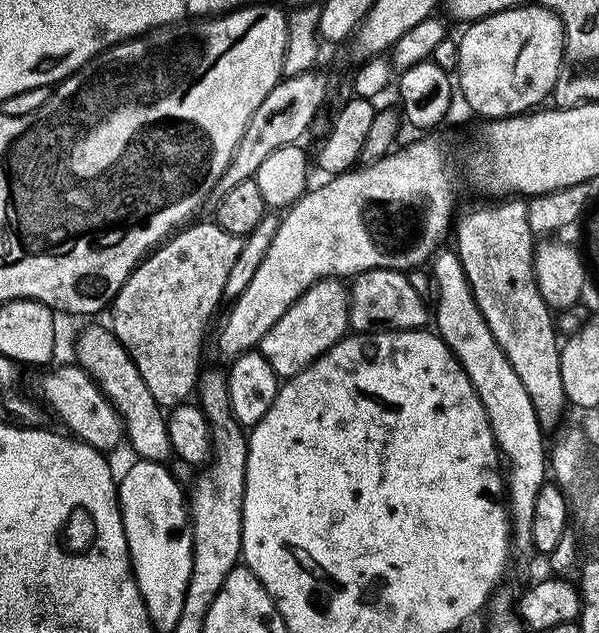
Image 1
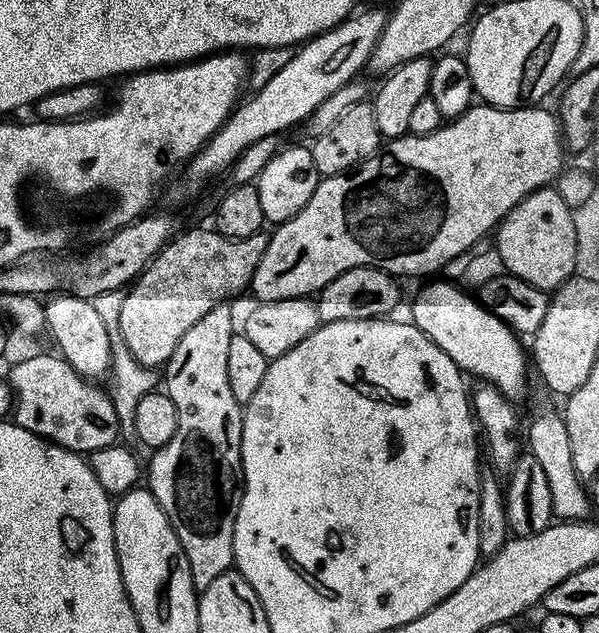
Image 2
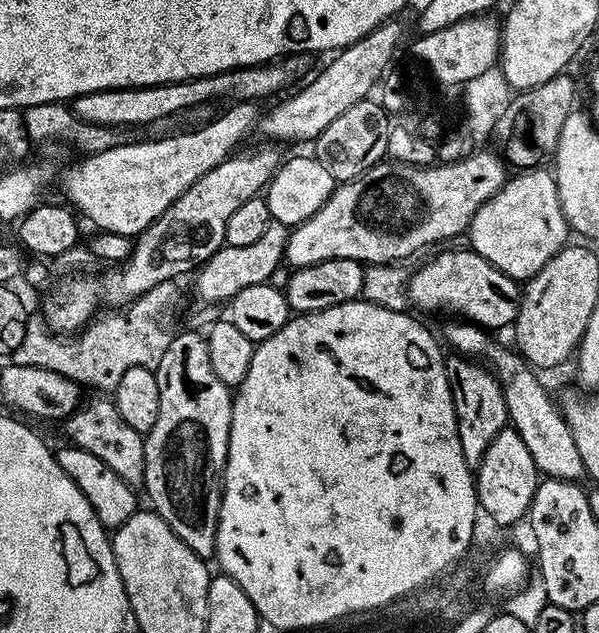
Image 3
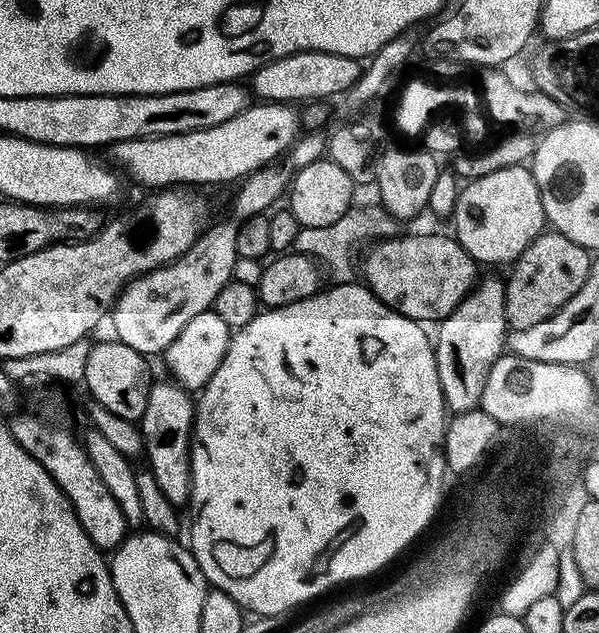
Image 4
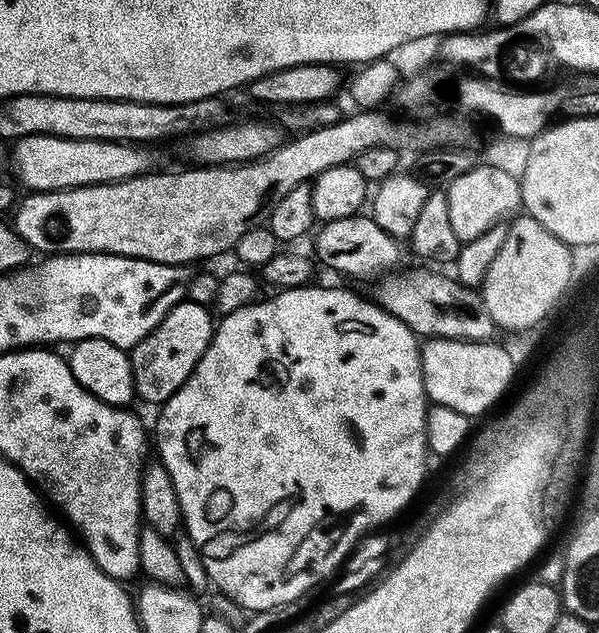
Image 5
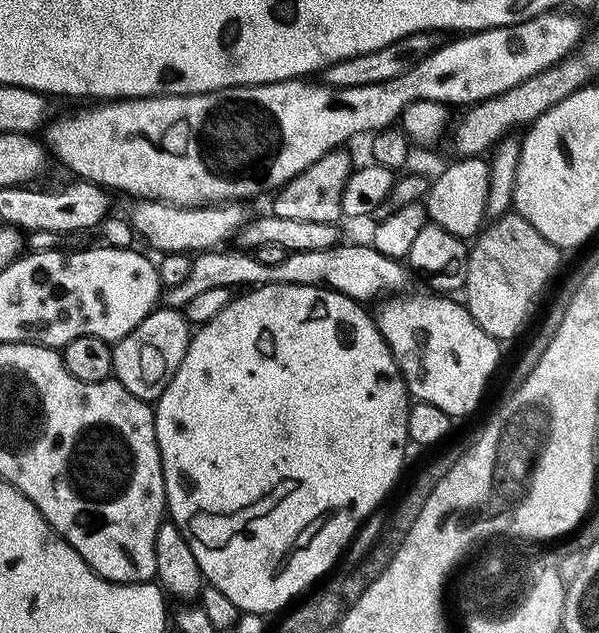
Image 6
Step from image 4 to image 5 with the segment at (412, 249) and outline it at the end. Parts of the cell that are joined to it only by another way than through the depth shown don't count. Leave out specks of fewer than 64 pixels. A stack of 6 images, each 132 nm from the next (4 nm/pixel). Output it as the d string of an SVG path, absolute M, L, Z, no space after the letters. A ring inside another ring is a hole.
M357 214L338 218L321 223L319 227L315 259L317 261L320 259L326 267L333 268L344 276L357 276L360 280L366 279L367 276L380 278L401 267L401 241L397 237L386 234L386 230L382 230L382 226L378 226L378 222L374 222L371 215Z

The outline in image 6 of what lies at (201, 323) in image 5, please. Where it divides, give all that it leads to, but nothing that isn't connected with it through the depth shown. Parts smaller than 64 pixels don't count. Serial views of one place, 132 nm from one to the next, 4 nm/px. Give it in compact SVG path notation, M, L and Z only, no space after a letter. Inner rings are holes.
M157 307L136 328L117 341L112 349L112 371L121 386L140 400L155 402L174 378L182 358L186 358L193 329L183 311Z

